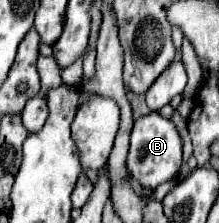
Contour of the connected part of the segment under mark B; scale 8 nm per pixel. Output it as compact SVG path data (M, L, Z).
M150 113L134 121L126 167L142 187L154 189L160 183L172 179L180 171L180 165L182 165L182 137L170 119L162 117L160 113Z

